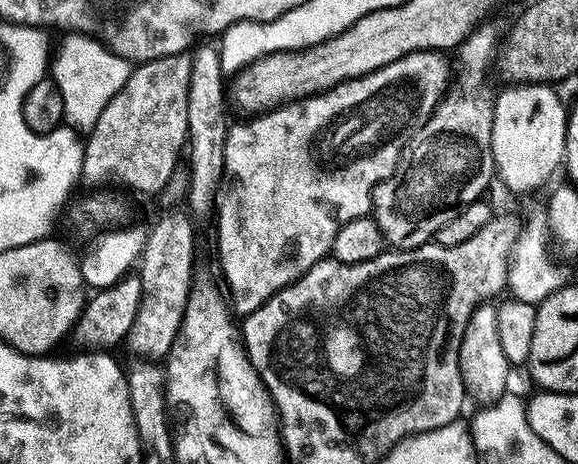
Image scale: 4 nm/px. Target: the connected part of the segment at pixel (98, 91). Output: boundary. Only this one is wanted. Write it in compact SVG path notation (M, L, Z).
M67 33L62 43L57 43L52 54L52 81L58 85L62 97L62 116L65 125L78 132L88 132L100 120L100 112L108 108L112 96L124 88L132 66L123 58L111 53L101 42L82 34Z

